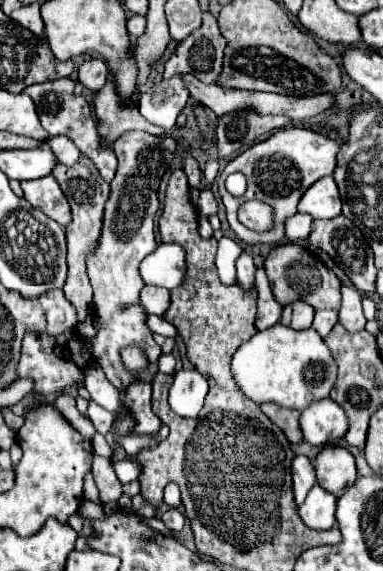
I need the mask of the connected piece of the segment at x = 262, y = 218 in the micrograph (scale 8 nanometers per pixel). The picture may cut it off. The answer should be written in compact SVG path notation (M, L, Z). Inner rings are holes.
M258 200L244 202L240 206L238 220L250 230L258 230L258 232L270 230L272 228L272 208L268 208L268 204L258 202Z

